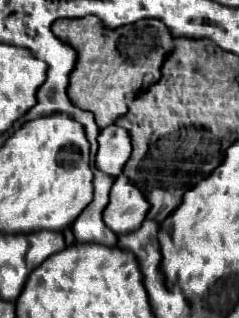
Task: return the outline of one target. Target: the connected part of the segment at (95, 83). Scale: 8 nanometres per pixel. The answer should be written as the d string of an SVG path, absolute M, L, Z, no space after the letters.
M97 16L65 18L53 24L53 32L79 52L77 66L71 72L69 98L75 106L91 110L99 128L115 124L115 120L127 112L127 96L141 90L143 76L161 72L163 60L175 48L175 38L157 18L145 18L115 30L105 28Z

